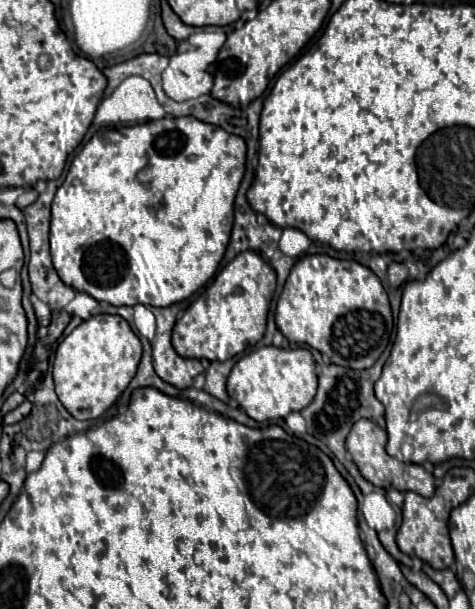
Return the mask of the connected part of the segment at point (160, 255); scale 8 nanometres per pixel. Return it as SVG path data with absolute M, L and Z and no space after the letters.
M163 117L157 121L147 121L139 125L123 125L123 127L105 127L99 129L79 151L79 155L73 159L67 177L63 185L57 189L53 205L51 205L50 220L50 254L53 265L63 279L65 285L85 291L97 301L107 301L115 307L121 305L153 305L153 307L167 307L173 303L179 303L187 297L191 297L197 289L201 289L217 271L223 253L229 243L231 227L233 227L233 201L235 193L239 189L239 183L243 179L245 171L245 141L237 135L227 133L225 129L203 123L195 117Z

